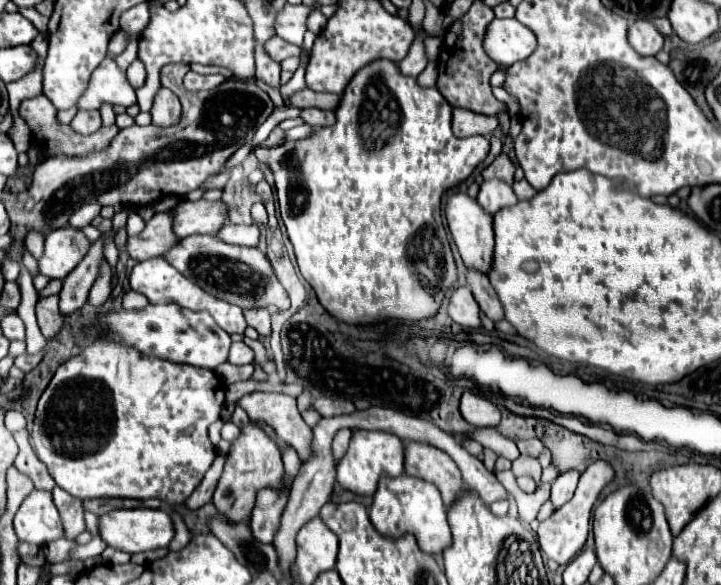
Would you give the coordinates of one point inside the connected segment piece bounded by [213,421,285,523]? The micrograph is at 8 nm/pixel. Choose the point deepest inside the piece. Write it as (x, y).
(253, 462)

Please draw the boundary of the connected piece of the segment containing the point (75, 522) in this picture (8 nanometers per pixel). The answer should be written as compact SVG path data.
M61 487L53 489L53 501L55 501L59 515L61 515L61 521L63 521L65 539L73 541L81 531L85 531L83 503L79 499L75 499L73 495L69 495L67 491L63 491Z

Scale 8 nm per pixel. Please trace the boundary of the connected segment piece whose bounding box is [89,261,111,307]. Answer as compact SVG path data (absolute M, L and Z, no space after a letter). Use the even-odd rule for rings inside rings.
M105 261L103 275L97 279L97 283L93 285L91 295L89 295L89 303L91 303L93 307L101 307L101 305L109 299L109 295L111 295L109 281L111 281L111 269L109 269L109 265L107 265L107 261Z

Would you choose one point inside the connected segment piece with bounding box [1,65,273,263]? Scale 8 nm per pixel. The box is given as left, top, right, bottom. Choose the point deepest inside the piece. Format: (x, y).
(142, 164)

